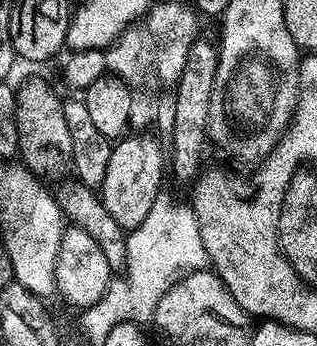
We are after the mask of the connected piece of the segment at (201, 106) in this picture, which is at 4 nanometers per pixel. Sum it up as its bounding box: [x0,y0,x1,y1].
[170,37,217,184]

